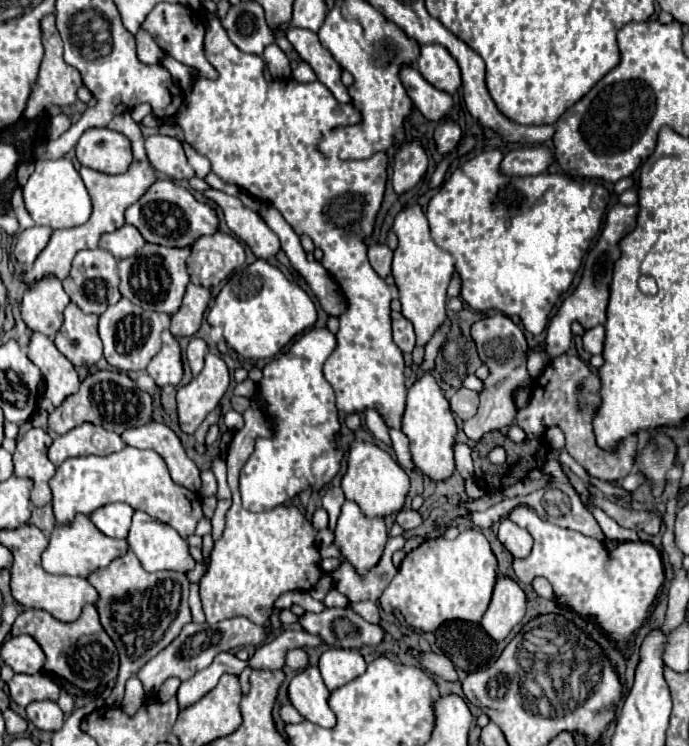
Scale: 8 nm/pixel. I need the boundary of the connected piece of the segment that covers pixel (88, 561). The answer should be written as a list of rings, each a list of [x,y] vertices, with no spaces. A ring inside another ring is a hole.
[[[79,514],[71,526],[57,526],[55,536],[51,536],[47,550],[43,552],[43,568],[51,574],[65,576],[81,576],[87,578],[91,572],[99,568],[107,568],[113,560],[127,554],[129,542],[119,538],[109,538],[91,522],[89,516]]]

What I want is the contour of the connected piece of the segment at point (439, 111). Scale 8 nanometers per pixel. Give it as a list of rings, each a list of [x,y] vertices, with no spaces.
[[[407,66],[401,70],[401,80],[407,88],[407,94],[411,96],[415,108],[431,122],[439,122],[449,116],[453,108],[451,94],[433,88],[415,66]]]

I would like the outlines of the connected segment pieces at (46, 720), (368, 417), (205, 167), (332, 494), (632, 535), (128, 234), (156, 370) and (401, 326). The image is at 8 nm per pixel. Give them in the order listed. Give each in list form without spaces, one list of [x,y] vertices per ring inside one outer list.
[[[43,700],[43,702],[31,702],[27,706],[27,718],[39,728],[39,730],[61,730],[65,714],[61,712],[61,708],[51,702],[51,700]]]
[[[369,408],[365,410],[365,426],[373,432],[375,438],[379,438],[381,442],[389,444],[391,446],[391,438],[389,438],[389,432],[387,432],[387,426],[383,422],[383,418],[379,416],[379,412],[375,408]]]
[[[181,142],[183,144],[183,150],[185,150],[185,154],[187,154],[187,160],[189,160],[189,164],[193,166],[193,170],[195,170],[195,174],[199,176],[199,178],[205,178],[207,174],[209,174],[209,160],[205,158],[205,156],[201,156],[201,154],[197,154],[187,142]]]
[[[331,486],[327,488],[325,496],[323,496],[323,508],[327,510],[329,514],[329,530],[335,528],[335,522],[339,518],[339,512],[341,512],[341,506],[345,502],[345,496],[343,496],[343,490],[339,486]]]
[[[589,508],[595,516],[595,520],[601,524],[601,530],[605,534],[605,538],[609,542],[637,542],[639,536],[635,530],[627,530],[627,528],[621,528],[613,518],[609,518],[603,510],[599,508]]]
[[[125,224],[125,226],[117,228],[115,232],[103,234],[101,240],[99,240],[99,248],[111,252],[117,260],[123,260],[123,258],[133,256],[143,244],[145,244],[143,236],[131,224]]]
[[[169,330],[163,332],[163,346],[161,346],[159,354],[149,362],[147,374],[155,380],[155,384],[159,388],[163,388],[167,384],[177,386],[181,382],[181,376],[183,376],[181,346]]]
[[[405,318],[393,320],[393,342],[403,352],[411,352],[415,348],[415,334],[413,334],[413,326],[409,320]]]

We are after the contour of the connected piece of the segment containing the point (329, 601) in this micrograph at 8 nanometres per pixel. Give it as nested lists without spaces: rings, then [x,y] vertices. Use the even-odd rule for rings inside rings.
[[[335,588],[325,596],[323,602],[325,602],[325,606],[329,606],[329,608],[333,608],[333,606],[341,606],[341,608],[343,608],[343,606],[349,604],[349,600],[347,600],[343,594],[339,594]]]

